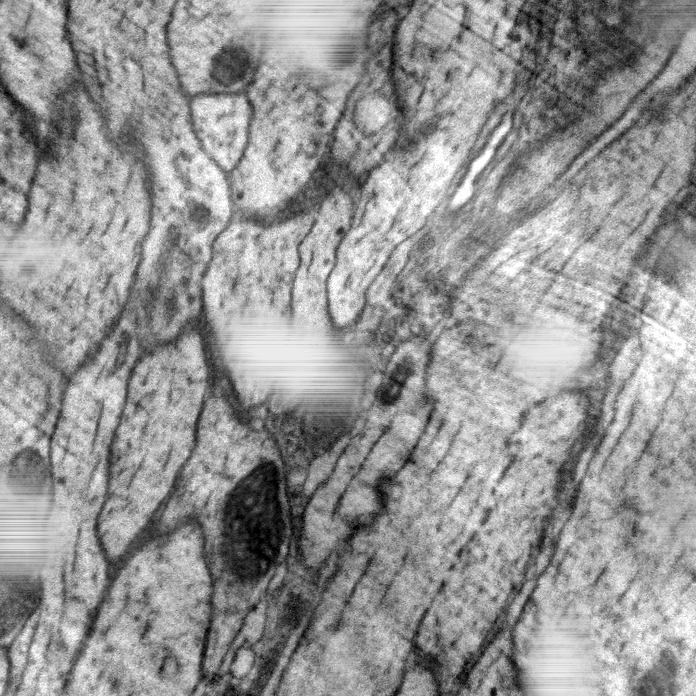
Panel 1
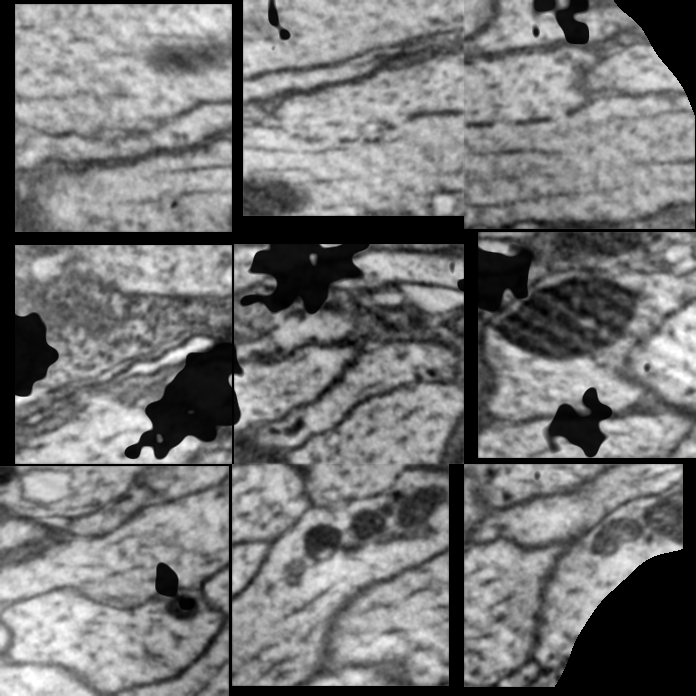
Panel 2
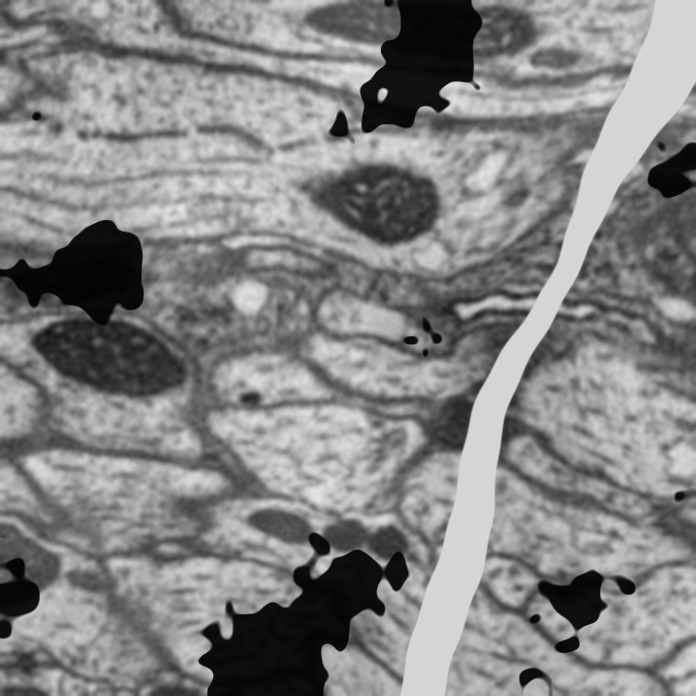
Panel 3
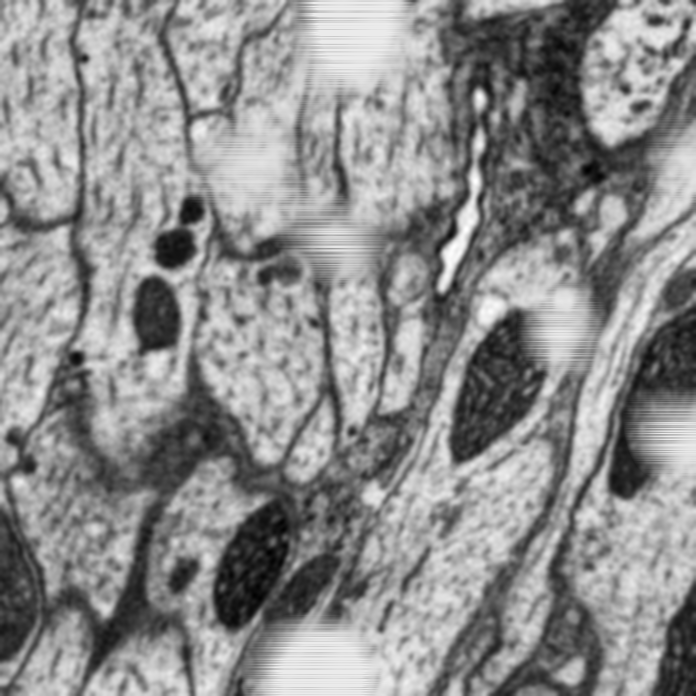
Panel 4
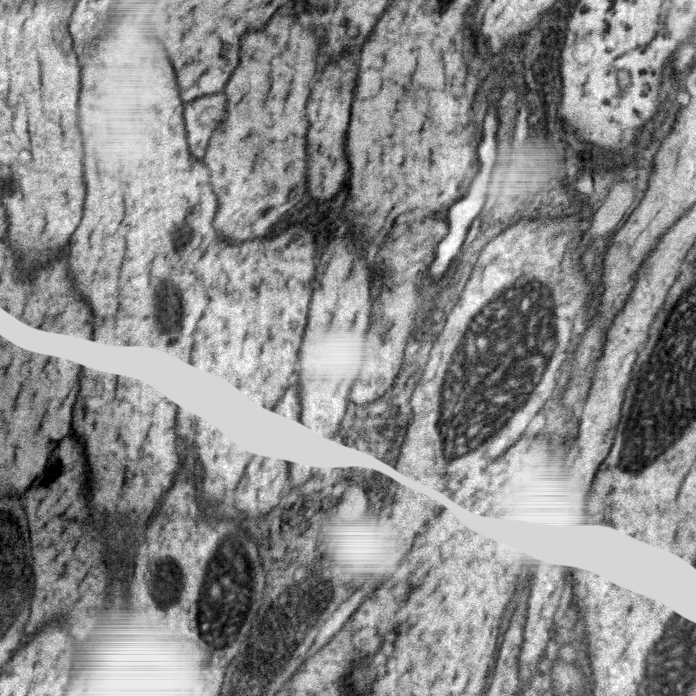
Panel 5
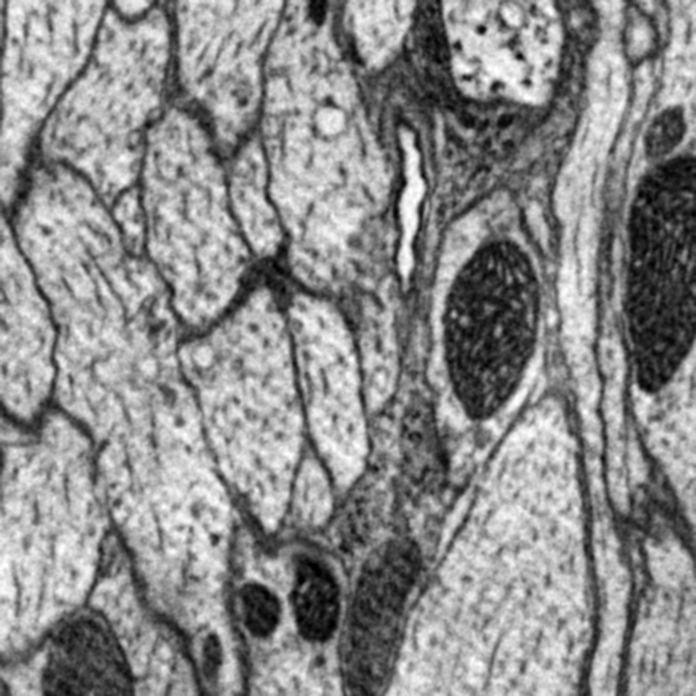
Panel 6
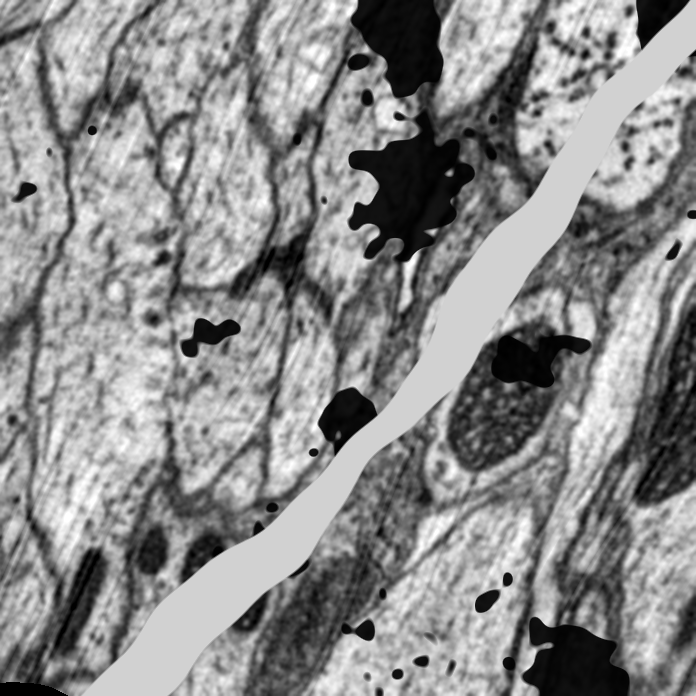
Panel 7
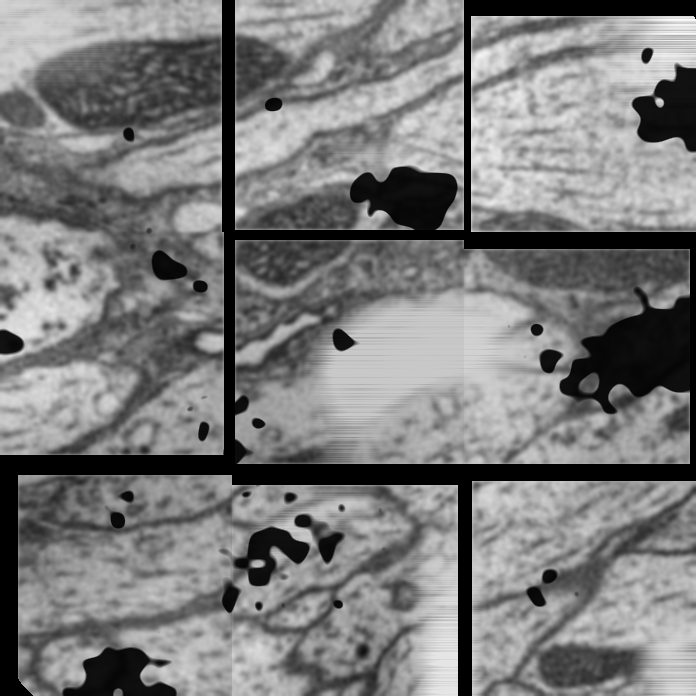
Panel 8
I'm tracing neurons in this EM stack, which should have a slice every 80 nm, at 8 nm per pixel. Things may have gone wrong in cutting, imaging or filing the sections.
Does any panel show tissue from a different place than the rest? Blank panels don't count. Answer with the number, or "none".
none

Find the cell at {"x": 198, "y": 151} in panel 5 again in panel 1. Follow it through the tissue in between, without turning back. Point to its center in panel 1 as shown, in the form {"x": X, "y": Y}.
{"x": 222, "y": 123}

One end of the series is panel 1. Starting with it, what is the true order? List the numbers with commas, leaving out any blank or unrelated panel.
1, 2, 3, 4, 5, 6, 7, 8

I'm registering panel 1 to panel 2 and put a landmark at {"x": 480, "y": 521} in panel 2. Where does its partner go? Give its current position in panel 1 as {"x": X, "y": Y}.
{"x": 124, "y": 360}

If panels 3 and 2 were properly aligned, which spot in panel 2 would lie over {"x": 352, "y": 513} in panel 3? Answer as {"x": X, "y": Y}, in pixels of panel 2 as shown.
{"x": 358, "y": 500}

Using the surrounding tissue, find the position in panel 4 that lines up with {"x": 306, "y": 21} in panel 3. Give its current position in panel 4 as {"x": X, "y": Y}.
{"x": 620, "y": 489}

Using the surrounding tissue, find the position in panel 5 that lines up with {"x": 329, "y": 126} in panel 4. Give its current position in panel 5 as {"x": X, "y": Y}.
{"x": 345, "y": 106}

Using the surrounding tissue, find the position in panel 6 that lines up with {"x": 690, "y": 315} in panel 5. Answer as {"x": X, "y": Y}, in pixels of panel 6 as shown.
{"x": 657, "y": 221}

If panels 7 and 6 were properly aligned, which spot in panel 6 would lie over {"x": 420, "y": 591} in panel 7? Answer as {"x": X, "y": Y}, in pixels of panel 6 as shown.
{"x": 472, "y": 542}

